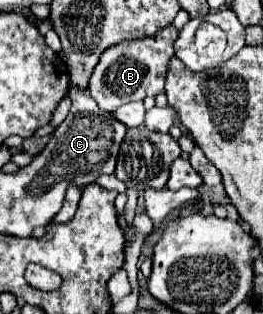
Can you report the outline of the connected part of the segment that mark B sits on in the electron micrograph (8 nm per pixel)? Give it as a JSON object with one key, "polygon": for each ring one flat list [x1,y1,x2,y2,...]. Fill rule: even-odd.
{"polygon":[[169,25,153,37,123,41,121,45,113,45,105,49,97,67,93,69,93,77,89,79,89,87,87,87,87,91,97,101,97,105,103,111,113,111,113,109,119,109,119,105,125,105,129,101,139,101,139,99,145,99,147,95,151,97,159,95,165,85,167,65,175,55,173,43,177,41,177,33,179,29,175,25]]}

